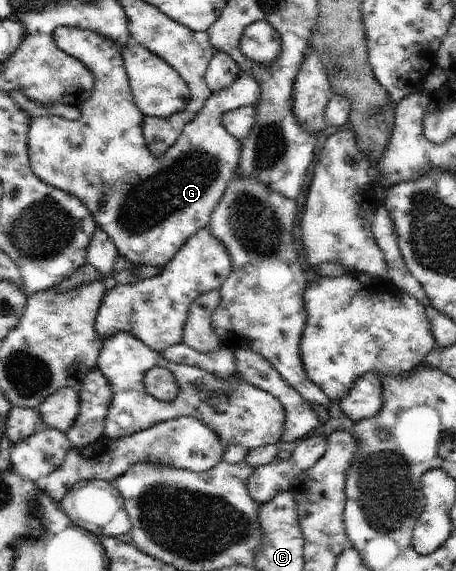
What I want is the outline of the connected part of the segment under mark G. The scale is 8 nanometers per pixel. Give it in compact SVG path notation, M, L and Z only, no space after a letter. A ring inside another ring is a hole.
M63 26L55 30L54 36L62 52L74 56L87 66L95 78L95 85L90 98L81 102L81 117L77 120L57 116L33 119L27 132L29 168L35 177L47 185L76 195L91 211L99 229L115 243L120 258L126 259L131 265L166 265L194 233L208 226L211 214L234 177L243 144L228 134L223 125L223 116L243 106L256 107L261 97L260 85L251 74L241 71L241 75L227 89L211 93L196 118L182 129L174 145L160 158L156 158L148 149L143 135L145 117L135 105L127 69L121 57L124 48L116 46L109 38L79 28ZM118 179L122 179L124 187L130 185L126 195L113 192L112 187Z

